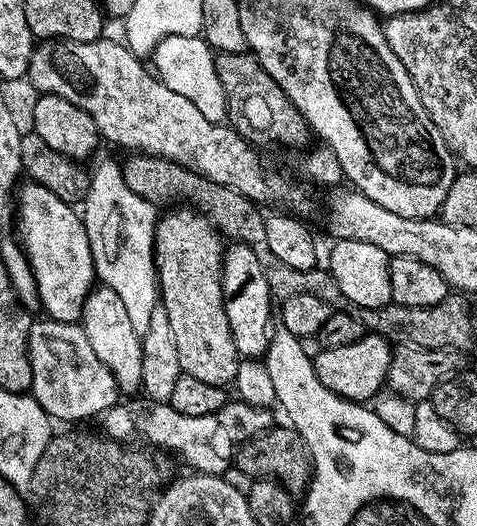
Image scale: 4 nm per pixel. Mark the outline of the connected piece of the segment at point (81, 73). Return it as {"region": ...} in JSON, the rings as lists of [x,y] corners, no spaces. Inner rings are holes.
{"region":[[[103,36],[96,39],[95,42],[67,42],[65,40],[42,40],[37,43],[30,57],[30,69],[28,71],[28,82],[35,86],[35,91],[44,94],[55,94],[64,100],[72,100],[72,104],[76,104],[76,108],[84,108],[84,112],[88,112],[88,116],[92,116],[92,120],[96,124],[99,135],[103,139],[106,138],[110,142],[115,142],[118,146],[123,146],[126,152],[141,152],[143,154],[154,154],[158,158],[167,158],[176,164],[180,164],[184,168],[188,168],[192,172],[196,172],[200,176],[208,176],[208,180],[216,180],[216,184],[224,184],[224,188],[232,188],[236,192],[240,192],[240,196],[244,196],[249,202],[257,204],[262,208],[285,208],[290,212],[298,212],[298,209],[306,202],[307,187],[301,181],[293,182],[290,178],[285,178],[278,170],[269,170],[262,163],[262,158],[257,154],[257,149],[252,148],[251,143],[245,138],[238,135],[237,130],[229,124],[221,122],[213,122],[208,120],[192,105],[192,100],[187,100],[184,96],[179,96],[177,92],[172,92],[172,88],[168,88],[162,81],[158,79],[149,69],[142,67],[143,59],[137,54],[133,54],[130,47],[123,44],[121,41],[109,42],[109,37]]]}

